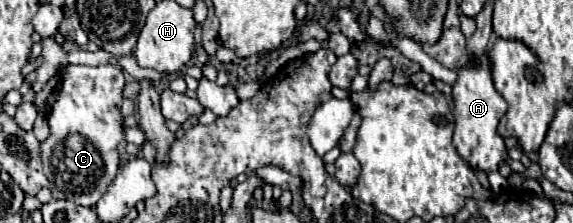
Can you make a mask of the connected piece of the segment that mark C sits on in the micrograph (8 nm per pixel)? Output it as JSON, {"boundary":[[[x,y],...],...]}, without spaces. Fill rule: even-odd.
{"boundary":[[[69,65],[63,73],[59,97],[47,119],[51,135],[41,143],[43,167],[55,199],[93,207],[119,171],[117,143],[123,141],[123,69],[117,65]]]}

